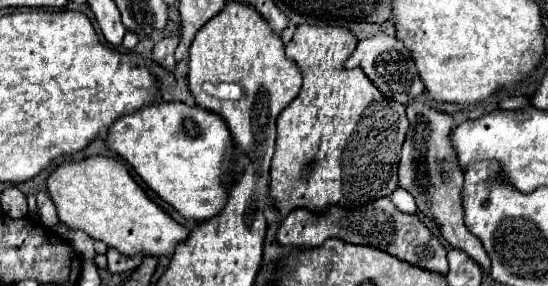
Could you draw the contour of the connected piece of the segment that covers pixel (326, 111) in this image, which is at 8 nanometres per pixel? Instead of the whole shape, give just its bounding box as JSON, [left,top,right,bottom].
[270,25,408,217]

